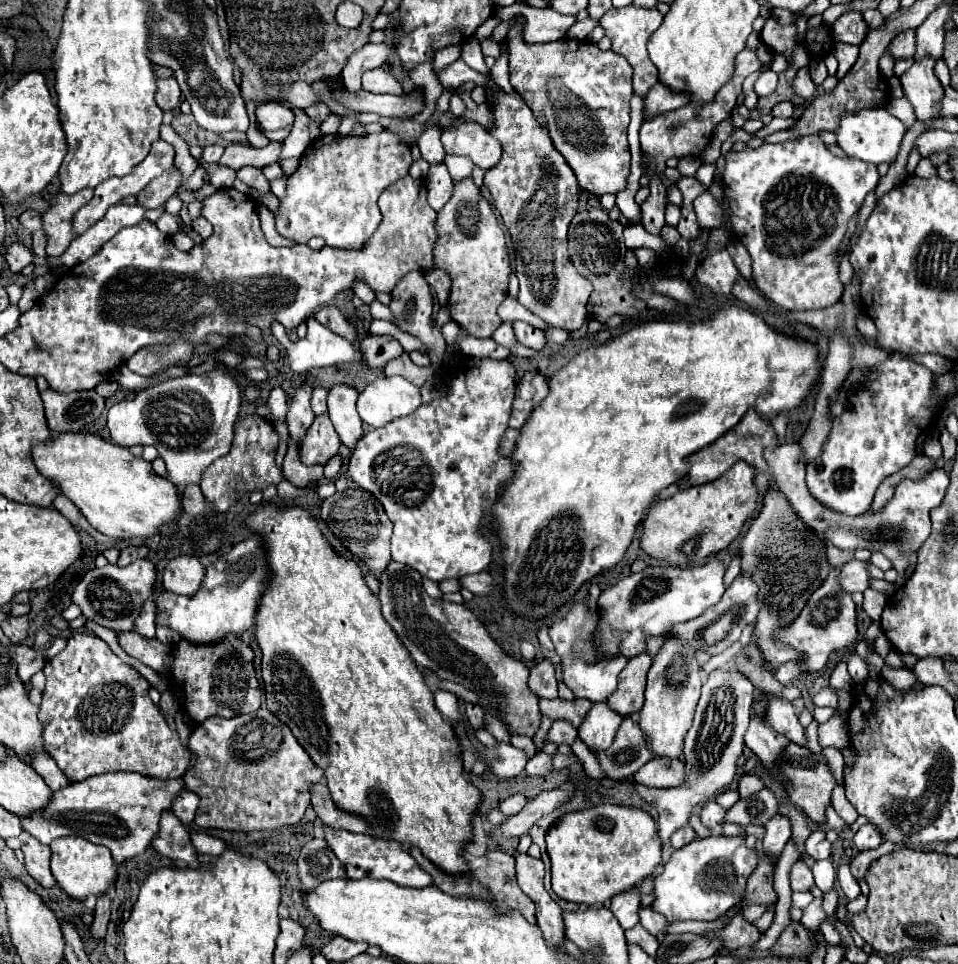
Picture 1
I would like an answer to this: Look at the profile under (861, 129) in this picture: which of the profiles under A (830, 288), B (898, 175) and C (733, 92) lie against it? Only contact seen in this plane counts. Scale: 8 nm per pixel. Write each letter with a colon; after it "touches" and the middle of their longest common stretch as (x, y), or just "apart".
A: touches (862, 161)
B: touches (899, 146)
C: apart

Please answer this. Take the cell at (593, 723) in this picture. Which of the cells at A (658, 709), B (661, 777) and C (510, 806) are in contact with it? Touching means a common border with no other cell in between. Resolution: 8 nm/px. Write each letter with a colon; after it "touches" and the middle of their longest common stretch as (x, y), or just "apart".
A: apart
B: apart
C: apart

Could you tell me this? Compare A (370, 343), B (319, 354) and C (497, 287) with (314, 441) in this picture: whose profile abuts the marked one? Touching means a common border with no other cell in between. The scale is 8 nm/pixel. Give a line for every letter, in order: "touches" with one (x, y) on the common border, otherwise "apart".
A: apart
B: apart
C: apart

